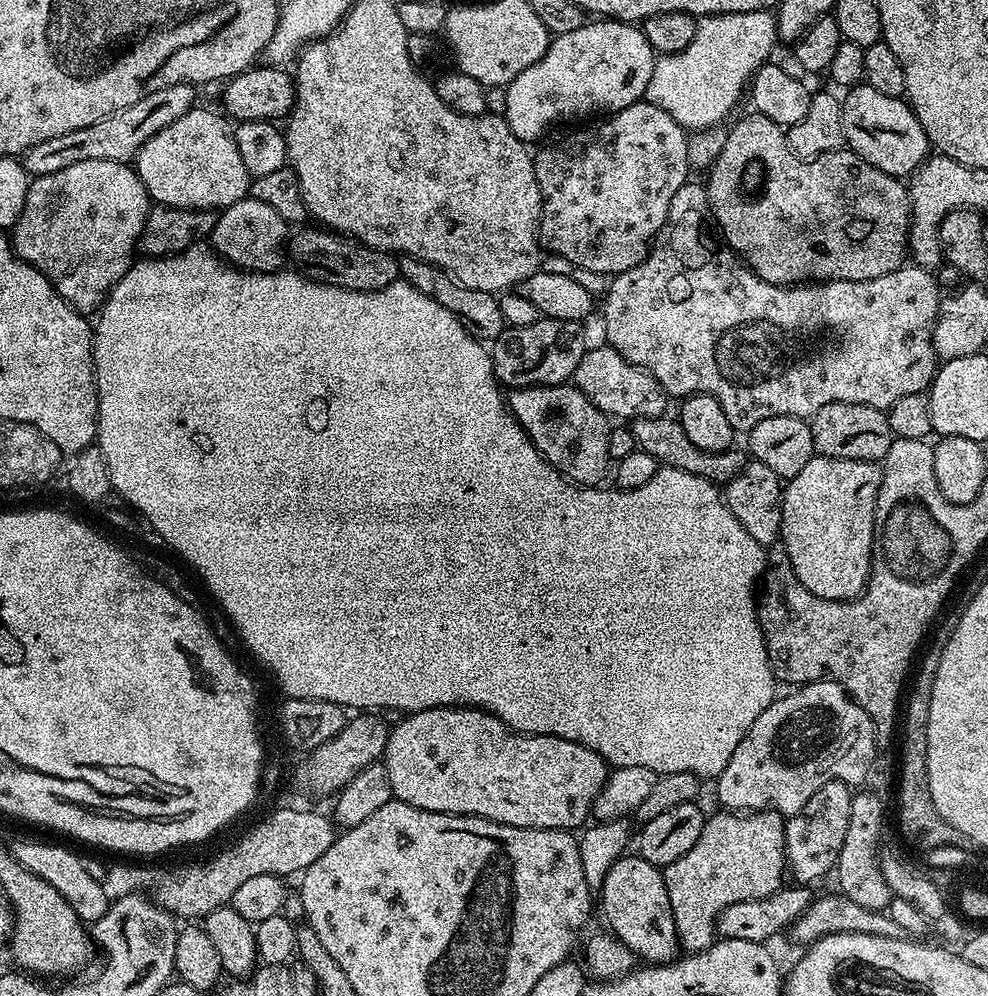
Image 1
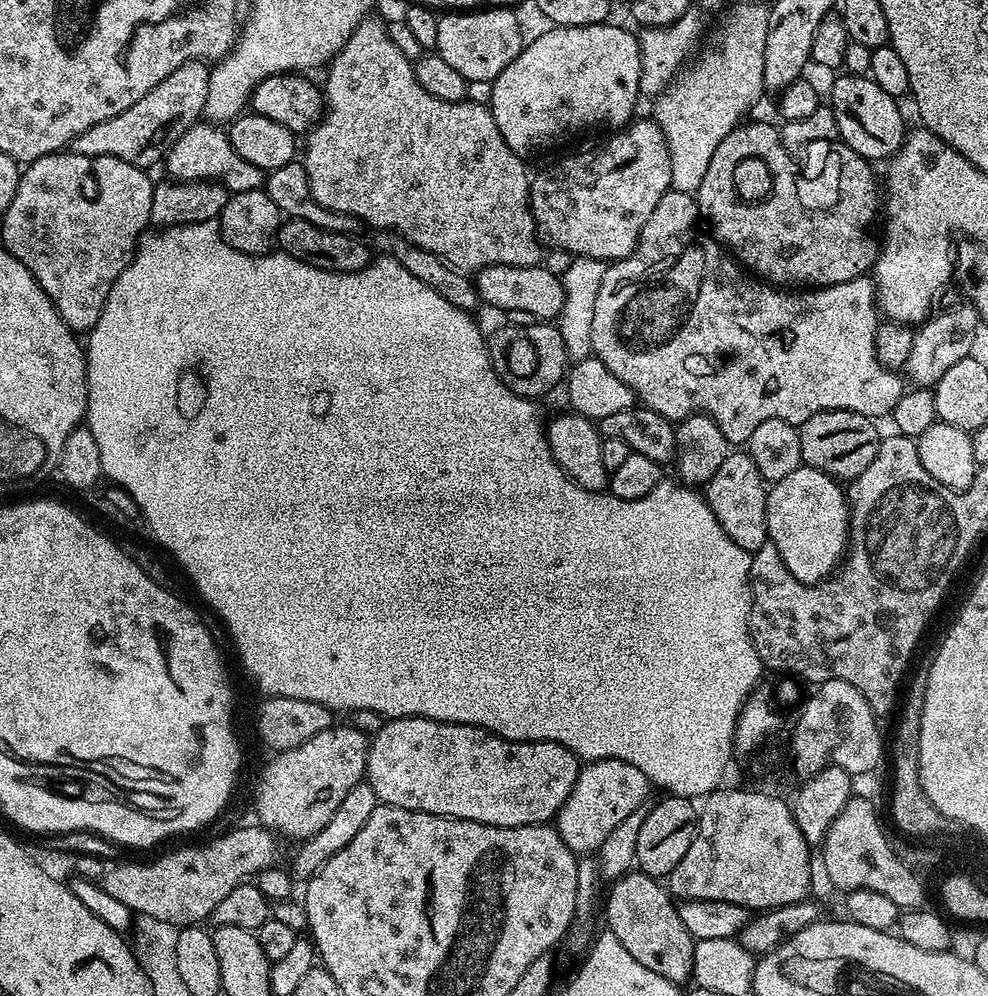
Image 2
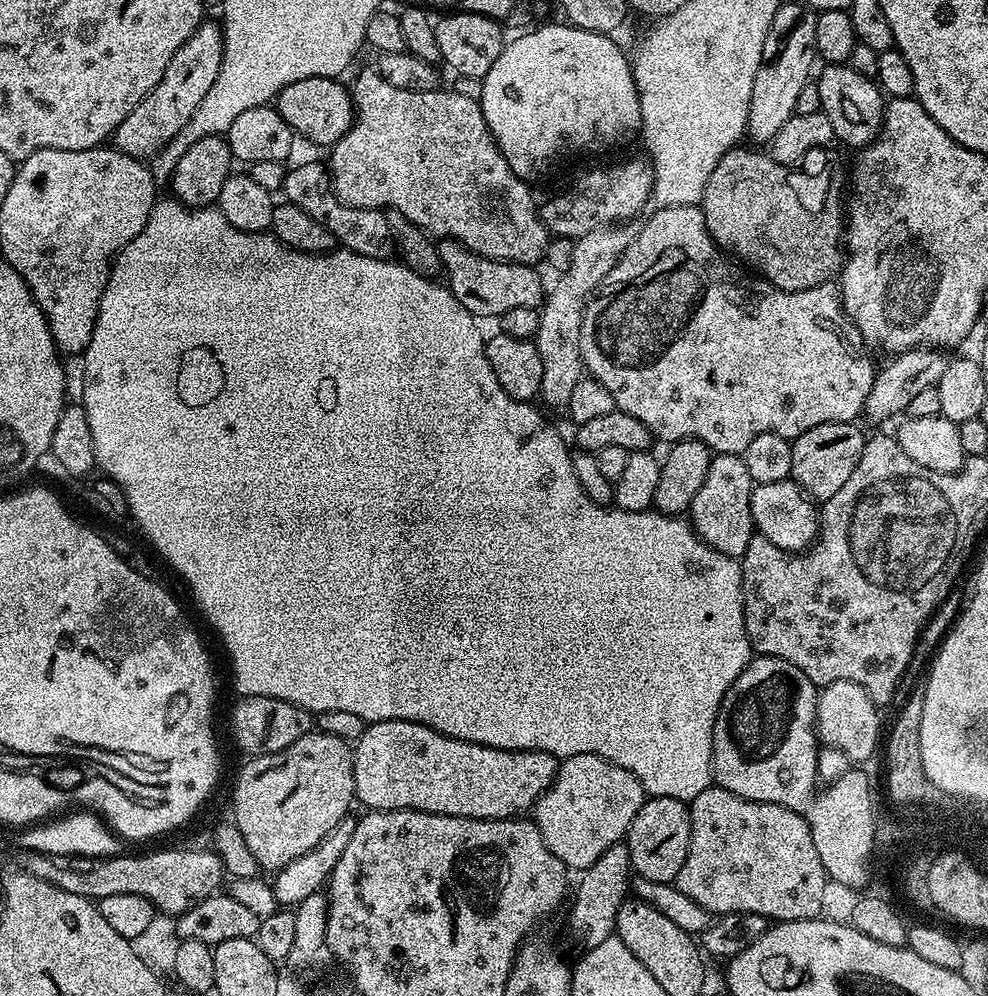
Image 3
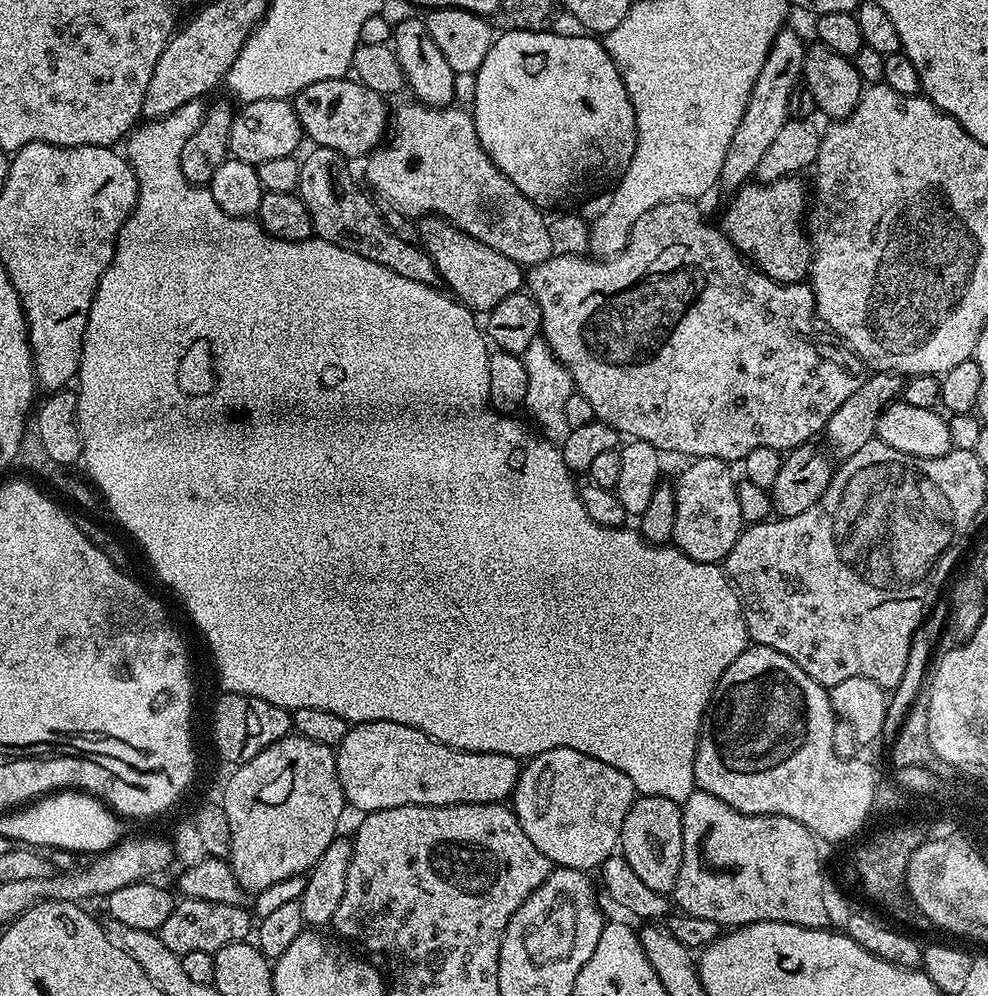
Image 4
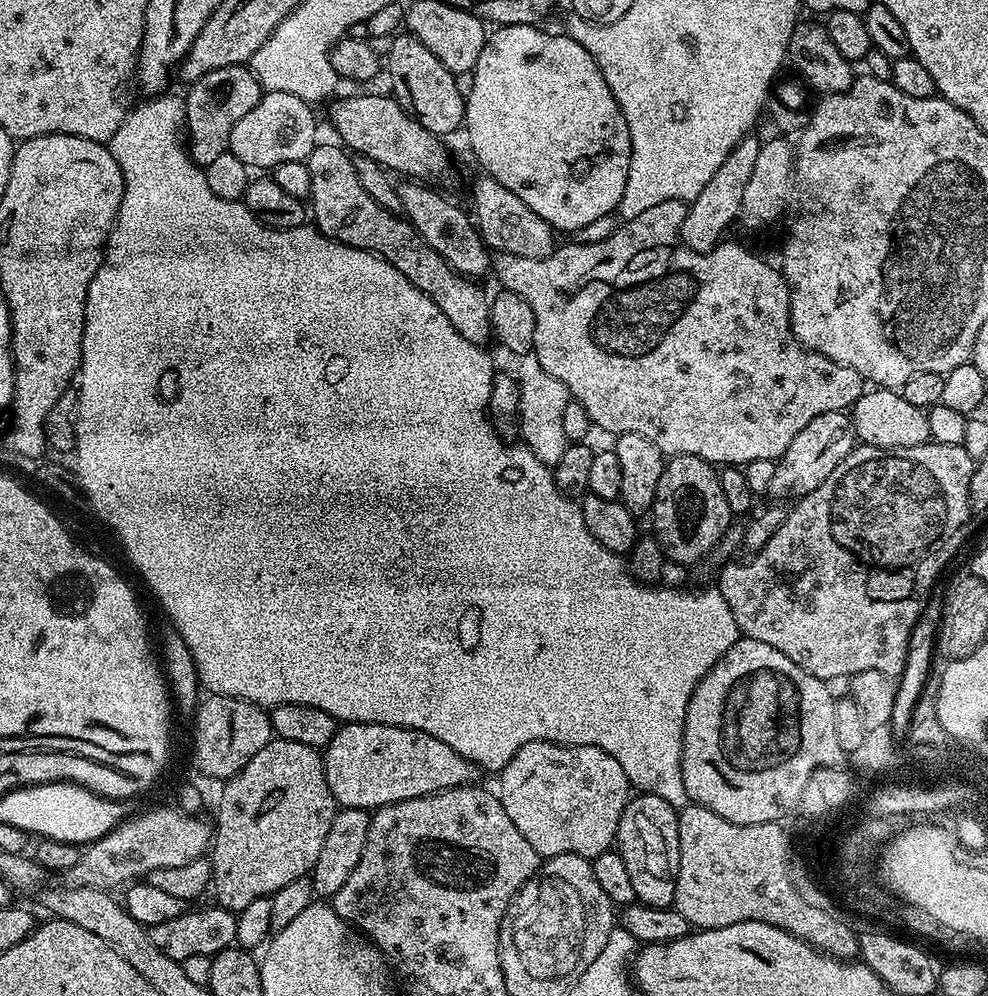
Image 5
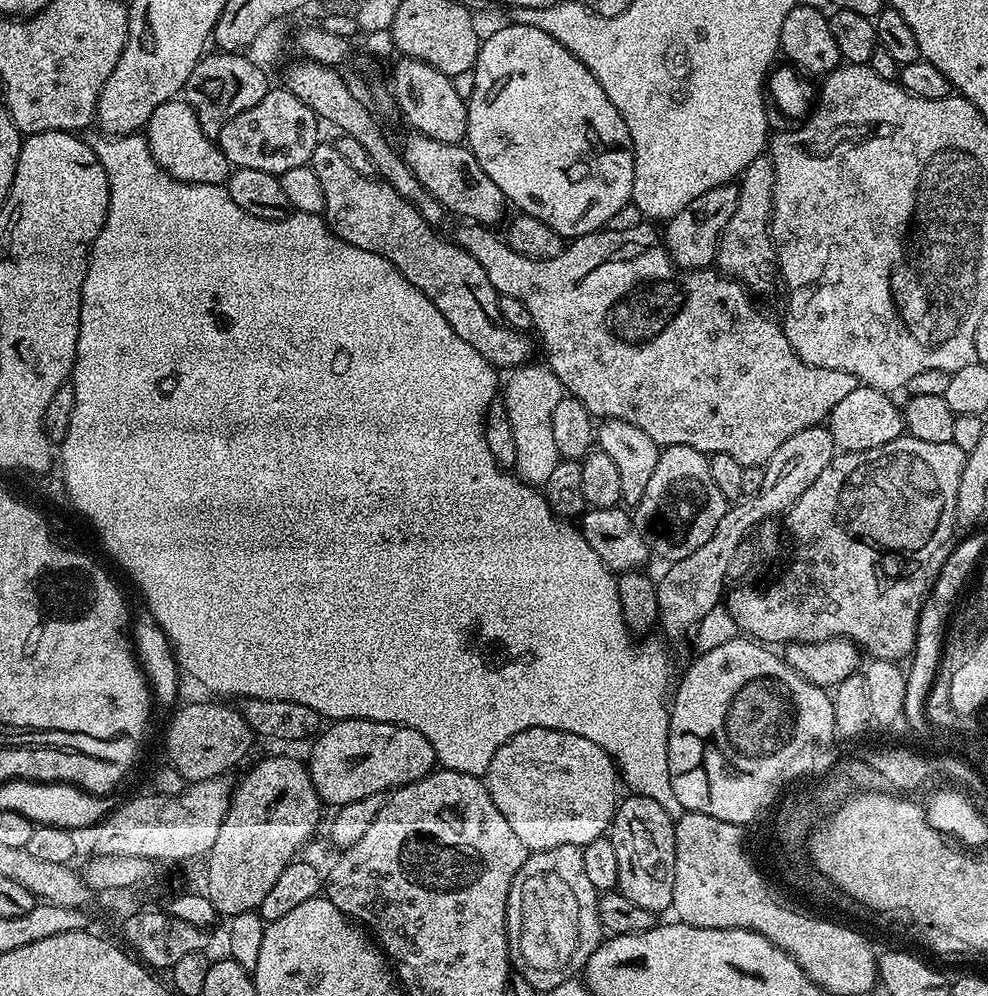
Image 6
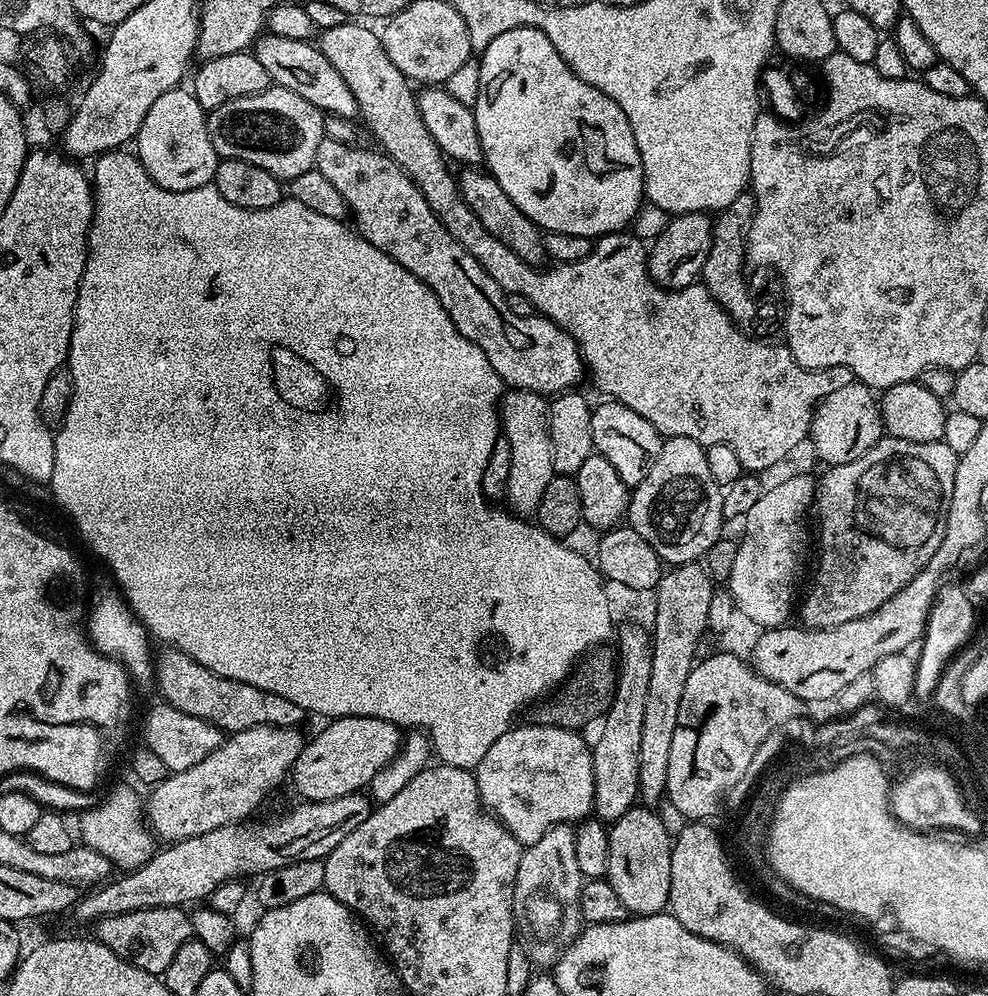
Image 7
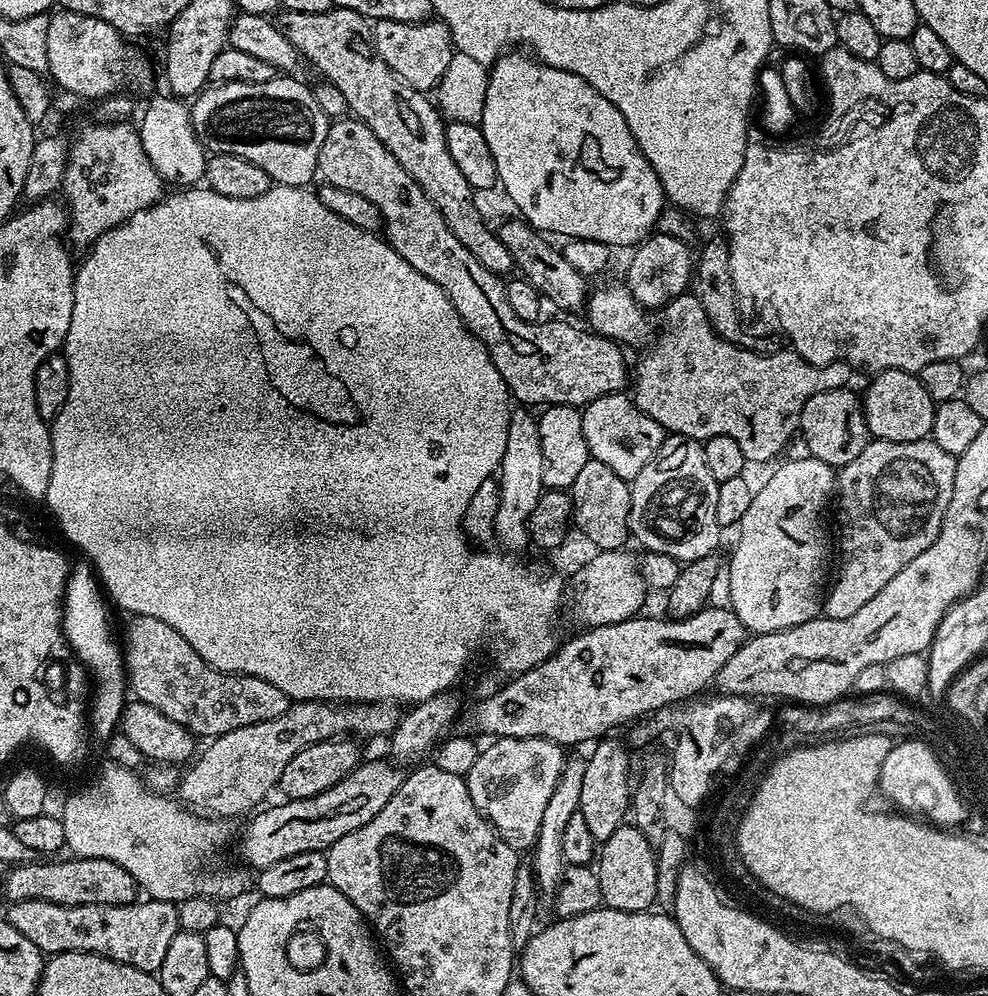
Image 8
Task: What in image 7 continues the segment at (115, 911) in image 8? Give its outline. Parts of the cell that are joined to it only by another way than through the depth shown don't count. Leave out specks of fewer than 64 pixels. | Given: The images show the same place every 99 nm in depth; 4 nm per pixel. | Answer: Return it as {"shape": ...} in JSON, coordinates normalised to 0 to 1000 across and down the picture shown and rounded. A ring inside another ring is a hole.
{"shape":[[[185,911],[149,912],[108,920],[96,929],[95,935],[96,943],[111,950],[115,958],[157,980],[162,980],[168,974],[168,970],[172,970],[176,958],[180,958],[180,953],[189,944],[195,943],[194,921]]]}

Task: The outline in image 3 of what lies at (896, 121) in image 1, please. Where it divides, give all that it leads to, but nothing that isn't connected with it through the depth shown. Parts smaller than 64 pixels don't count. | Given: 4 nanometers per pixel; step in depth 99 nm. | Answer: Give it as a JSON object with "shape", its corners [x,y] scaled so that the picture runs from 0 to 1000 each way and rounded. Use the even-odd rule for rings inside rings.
{"shape":[[[834,64],[824,83],[830,99],[830,111],[840,118],[842,135],[847,142],[859,145],[862,151],[869,151],[887,140],[895,126],[897,97],[886,79],[868,74],[858,64]]]}

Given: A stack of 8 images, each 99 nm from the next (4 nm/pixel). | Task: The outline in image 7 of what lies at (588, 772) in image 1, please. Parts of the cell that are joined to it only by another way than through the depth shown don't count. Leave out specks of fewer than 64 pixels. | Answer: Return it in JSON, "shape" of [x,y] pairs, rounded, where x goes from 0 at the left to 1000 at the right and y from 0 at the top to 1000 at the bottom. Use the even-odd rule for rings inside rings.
{"shape":[[[346,719],[337,722],[320,740],[309,746],[306,757],[302,757],[299,767],[294,772],[294,787],[300,790],[303,802],[308,805],[346,801],[350,797],[358,797],[371,792],[372,787],[393,765],[405,756],[407,746],[406,732],[394,723],[374,721],[373,719]]]}

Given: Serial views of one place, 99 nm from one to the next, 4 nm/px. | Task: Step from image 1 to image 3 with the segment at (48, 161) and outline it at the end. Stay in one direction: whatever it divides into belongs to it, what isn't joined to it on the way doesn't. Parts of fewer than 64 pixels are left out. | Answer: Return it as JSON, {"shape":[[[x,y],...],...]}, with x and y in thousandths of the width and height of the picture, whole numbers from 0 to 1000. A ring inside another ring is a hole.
{"shape":[[[204,22],[188,38],[188,42],[172,58],[172,66],[164,74],[160,86],[128,114],[123,127],[112,137],[112,144],[118,153],[126,154],[127,157],[137,157],[139,159],[154,159],[162,153],[196,118],[196,110],[200,110],[200,102],[209,98],[209,93],[213,91],[213,86],[217,86],[217,78],[221,78],[223,69],[223,59],[227,57],[227,30],[222,23],[211,24]]]}

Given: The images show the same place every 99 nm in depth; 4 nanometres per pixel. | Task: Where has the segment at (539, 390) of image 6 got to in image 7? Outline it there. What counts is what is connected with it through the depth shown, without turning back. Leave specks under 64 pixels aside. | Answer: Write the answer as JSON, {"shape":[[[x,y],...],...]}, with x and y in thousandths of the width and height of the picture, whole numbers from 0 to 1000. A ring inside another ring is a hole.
{"shape":[[[527,390],[511,393],[504,406],[506,422],[510,425],[508,441],[516,444],[516,484],[512,502],[526,516],[541,515],[545,504],[549,504],[549,496],[553,496],[553,488],[557,488],[561,477],[555,435],[555,407],[556,403],[552,399]]]}

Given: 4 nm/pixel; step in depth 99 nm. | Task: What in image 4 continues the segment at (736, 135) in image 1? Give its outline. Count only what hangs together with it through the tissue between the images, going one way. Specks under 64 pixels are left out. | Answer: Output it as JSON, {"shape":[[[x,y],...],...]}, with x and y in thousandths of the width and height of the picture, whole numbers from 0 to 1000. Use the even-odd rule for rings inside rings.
{"shape":[[[794,177],[780,185],[758,183],[740,194],[741,202],[733,209],[733,218],[727,221],[733,237],[754,261],[775,274],[788,285],[805,285],[819,276],[822,267],[822,250],[816,232],[816,201],[814,189],[806,177]]]}

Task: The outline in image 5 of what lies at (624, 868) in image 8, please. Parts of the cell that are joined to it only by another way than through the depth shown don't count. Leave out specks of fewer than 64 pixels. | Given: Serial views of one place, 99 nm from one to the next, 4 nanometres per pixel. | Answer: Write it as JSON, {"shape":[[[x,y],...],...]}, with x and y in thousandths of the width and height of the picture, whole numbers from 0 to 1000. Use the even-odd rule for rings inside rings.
{"shape":[[[644,797],[637,802],[621,844],[638,878],[638,890],[642,890],[644,904],[663,912],[679,912],[684,903],[684,883],[688,868],[686,829],[688,821],[685,812],[670,805],[668,799]]]}

